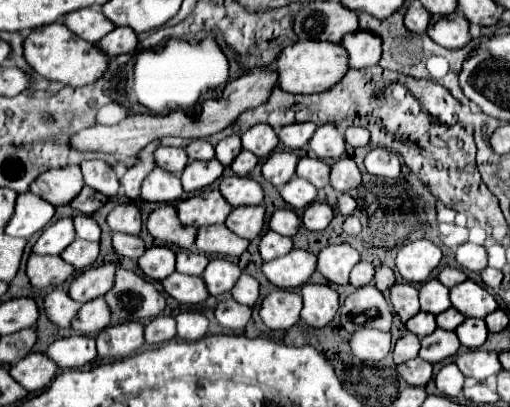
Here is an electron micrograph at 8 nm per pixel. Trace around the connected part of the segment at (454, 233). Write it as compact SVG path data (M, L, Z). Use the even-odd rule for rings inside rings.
M439 224L439 232L441 232L443 244L449 248L457 248L463 242L467 242L467 238L469 238L469 230L461 228L457 224Z

